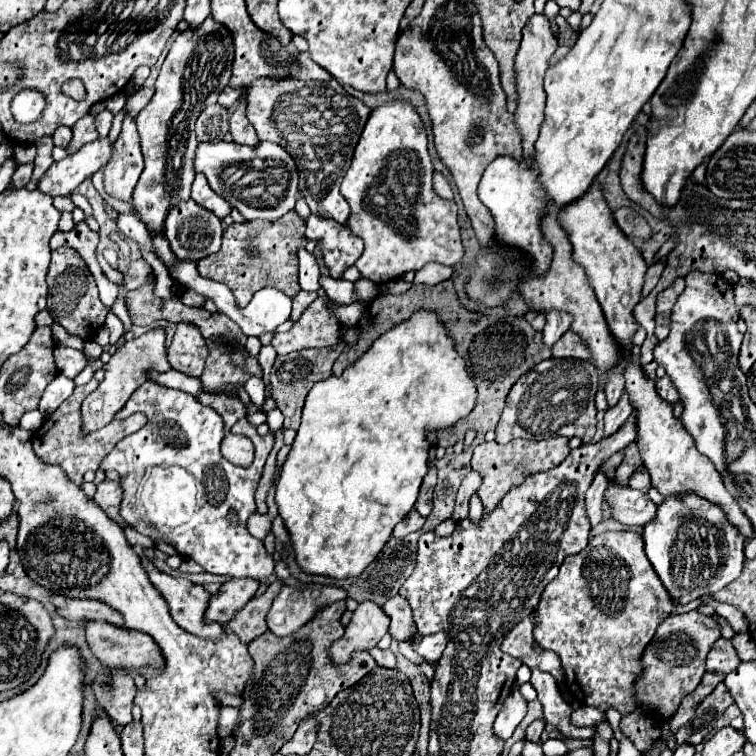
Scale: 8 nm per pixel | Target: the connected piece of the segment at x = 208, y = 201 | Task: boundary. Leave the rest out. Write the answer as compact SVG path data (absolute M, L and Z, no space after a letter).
M196 174L194 184L192 184L192 200L196 200L200 206L204 206L206 210L214 212L220 220L226 218L232 210L232 206L228 202L224 202L224 198L220 198L206 182L206 178L202 174Z

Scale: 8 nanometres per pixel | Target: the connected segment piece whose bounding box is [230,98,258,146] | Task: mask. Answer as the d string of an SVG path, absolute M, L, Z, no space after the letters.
M244 98L236 106L236 110L232 112L230 134L234 136L234 142L238 142L238 144L248 144L248 146L256 146L258 144L256 130L254 130L254 126L246 118L246 102L244 102Z

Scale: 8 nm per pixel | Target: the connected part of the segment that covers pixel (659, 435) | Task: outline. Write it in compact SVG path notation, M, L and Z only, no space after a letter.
M628 360L624 376L626 376L626 394L630 396L630 402L638 414L638 430L640 430L638 440L636 440L638 450L640 450L640 456L644 460L644 468L652 476L652 486L662 496L682 498L686 494L698 494L700 498L714 502L718 508L722 508L728 522L732 522L732 526L736 526L738 532L746 540L754 538L754 528L750 526L750 520L746 518L746 514L742 514L738 502L726 492L718 470L714 468L712 462L708 462L702 454L698 454L698 450L694 448L692 436L684 430L682 422L674 418L672 406L658 398L654 382L648 380L644 376L642 368L638 364L634 364L632 360Z

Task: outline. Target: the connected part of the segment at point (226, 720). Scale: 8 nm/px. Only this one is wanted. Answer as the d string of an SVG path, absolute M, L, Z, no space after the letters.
M222 708L218 716L218 736L230 736L234 732L234 724L238 720L238 710L236 708Z

